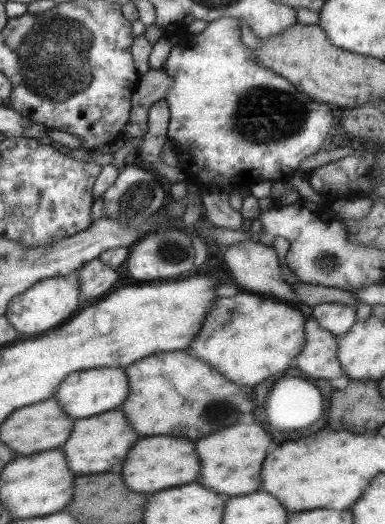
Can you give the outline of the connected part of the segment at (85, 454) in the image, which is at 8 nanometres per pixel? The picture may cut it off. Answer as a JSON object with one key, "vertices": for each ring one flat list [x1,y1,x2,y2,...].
{"vertices":[[120,407,93,417,75,420,71,436,62,446,69,469,75,475,81,476,87,475,87,473,111,471,115,465,119,465,125,459,129,447,137,439,137,433,133,433,133,429,129,429,129,423,125,419,127,417]]}

